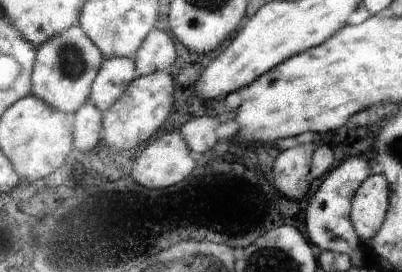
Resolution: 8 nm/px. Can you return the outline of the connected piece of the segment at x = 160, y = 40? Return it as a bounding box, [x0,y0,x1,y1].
[137,30,177,76]

